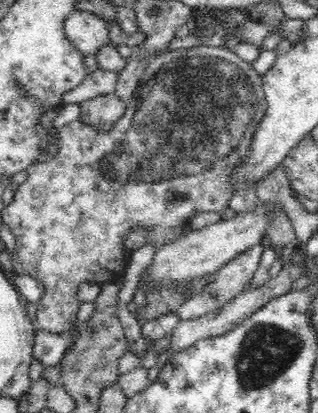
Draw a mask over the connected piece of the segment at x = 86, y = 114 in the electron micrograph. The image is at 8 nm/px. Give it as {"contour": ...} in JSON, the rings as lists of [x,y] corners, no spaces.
{"contour":[[[114,93],[94,97],[79,105],[79,120],[89,126],[98,126],[103,123],[114,124],[124,117],[127,109],[127,103],[120,100]]]}

